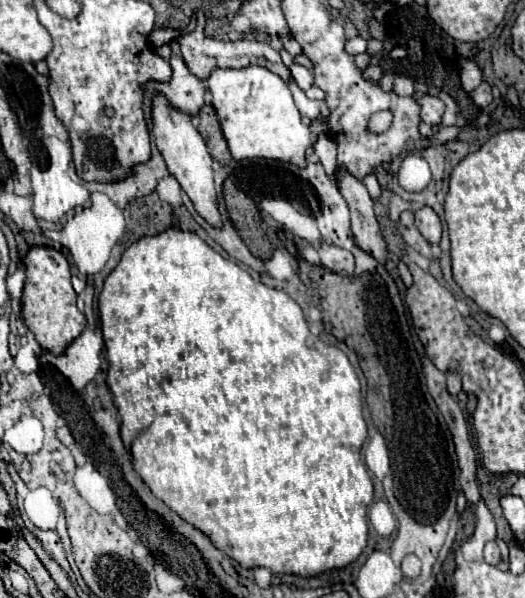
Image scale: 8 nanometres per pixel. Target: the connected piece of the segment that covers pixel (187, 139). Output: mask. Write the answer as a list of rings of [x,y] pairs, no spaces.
[[[163,94],[153,96],[151,118],[153,118],[155,144],[161,152],[161,156],[165,158],[169,172],[177,178],[181,188],[187,192],[195,210],[211,226],[221,226],[221,218],[219,218],[219,210],[217,210],[217,194],[215,194],[215,186],[213,186],[213,158],[209,156],[207,144],[205,144],[203,136],[199,134],[197,126],[193,124],[193,118],[177,108],[173,108]]]

